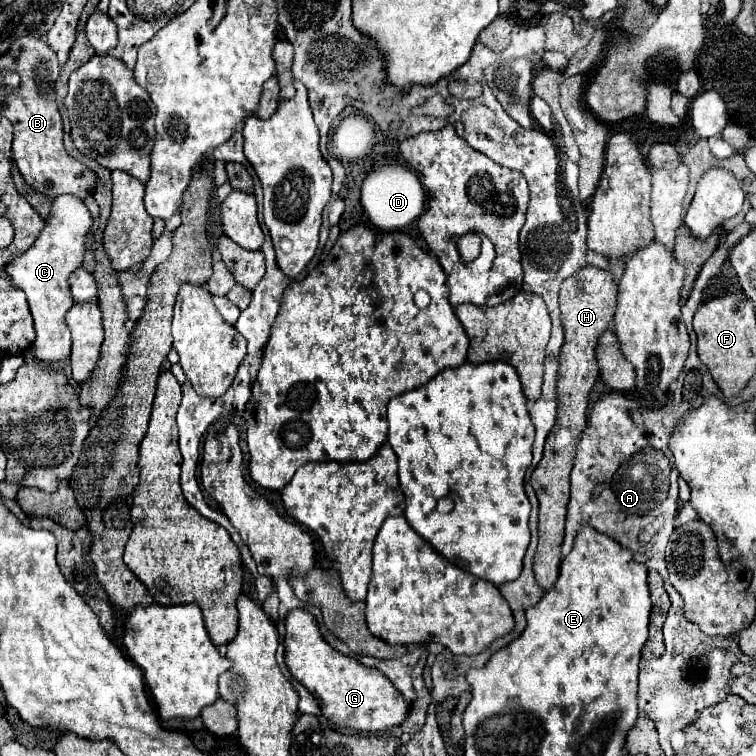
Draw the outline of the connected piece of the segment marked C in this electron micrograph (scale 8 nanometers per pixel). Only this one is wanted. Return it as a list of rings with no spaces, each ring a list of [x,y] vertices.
[[[60,195],[52,201],[52,211],[46,221],[44,231],[36,239],[36,243],[22,255],[14,257],[8,263],[8,275],[14,285],[26,293],[32,317],[34,317],[34,357],[48,365],[64,363],[70,357],[70,329],[66,325],[66,311],[74,305],[68,277],[74,273],[86,253],[86,237],[94,225],[90,211],[84,201],[72,195]]]

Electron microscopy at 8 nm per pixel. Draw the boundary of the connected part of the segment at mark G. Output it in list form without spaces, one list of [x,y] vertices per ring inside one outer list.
[[[294,609],[286,617],[286,665],[292,677],[302,683],[318,701],[322,715],[338,727],[376,733],[398,727],[408,713],[404,697],[380,675],[378,669],[366,667],[360,661],[332,649],[320,635],[316,619],[306,609]]]

